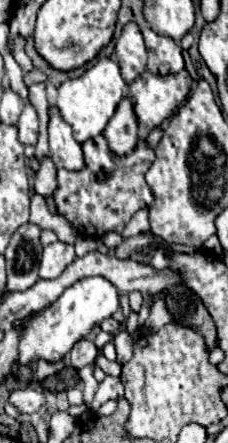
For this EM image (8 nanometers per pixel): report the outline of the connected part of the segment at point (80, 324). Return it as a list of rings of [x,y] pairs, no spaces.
[[[102,276],[78,280],[76,284],[66,288],[64,294],[56,302],[52,302],[44,312],[38,312],[34,318],[22,320],[22,322],[28,322],[28,328],[20,340],[18,362],[30,364],[32,360],[38,360],[38,358],[56,362],[64,358],[80,338],[84,338],[98,322],[102,322],[104,318],[110,318],[120,308],[118,296],[120,294],[116,286]]]

